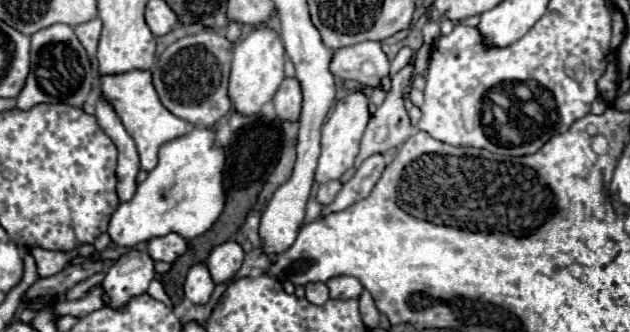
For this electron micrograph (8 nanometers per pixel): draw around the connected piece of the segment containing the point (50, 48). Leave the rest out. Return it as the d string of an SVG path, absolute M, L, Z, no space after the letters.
M53 24L31 36L31 70L21 94L17 96L17 108L29 110L35 104L59 100L81 108L93 90L93 80L95 72L91 70L91 62L73 28L67 24Z

